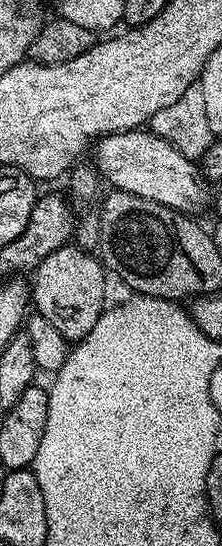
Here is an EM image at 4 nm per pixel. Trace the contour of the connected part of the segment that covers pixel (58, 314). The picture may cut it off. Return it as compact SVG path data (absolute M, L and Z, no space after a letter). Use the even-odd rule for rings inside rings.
M75 243L62 245L33 270L35 278L30 278L29 284L34 312L49 319L67 342L78 343L93 331L93 323L108 304L106 276L102 260L94 252Z

